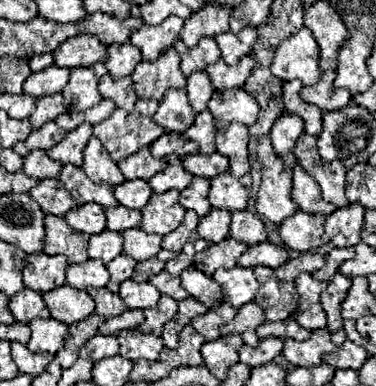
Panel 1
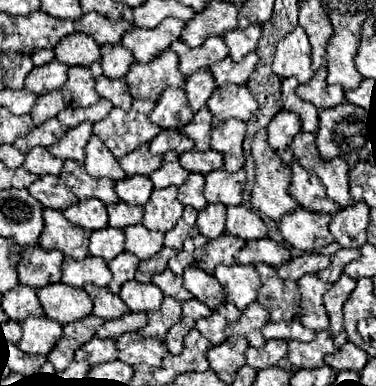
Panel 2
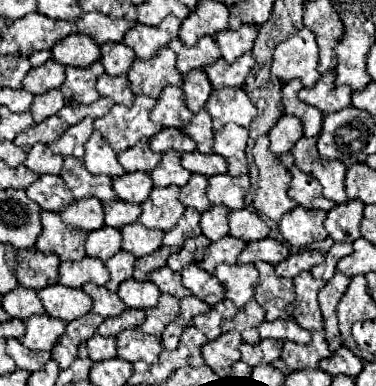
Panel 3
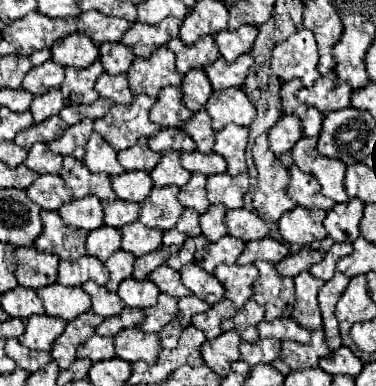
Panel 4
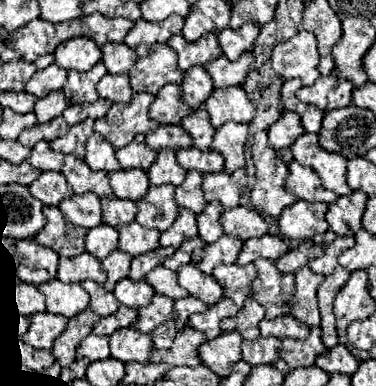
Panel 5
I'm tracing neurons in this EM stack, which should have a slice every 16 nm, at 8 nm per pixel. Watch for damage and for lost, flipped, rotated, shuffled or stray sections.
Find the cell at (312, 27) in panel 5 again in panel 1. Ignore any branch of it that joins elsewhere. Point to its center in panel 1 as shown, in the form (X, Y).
(329, 32)

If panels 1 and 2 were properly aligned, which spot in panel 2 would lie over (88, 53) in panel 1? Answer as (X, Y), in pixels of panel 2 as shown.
(85, 52)

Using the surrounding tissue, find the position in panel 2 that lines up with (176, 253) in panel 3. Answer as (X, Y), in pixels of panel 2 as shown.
(176, 254)

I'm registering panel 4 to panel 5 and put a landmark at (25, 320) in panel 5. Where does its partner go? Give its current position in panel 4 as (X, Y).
(21, 322)

